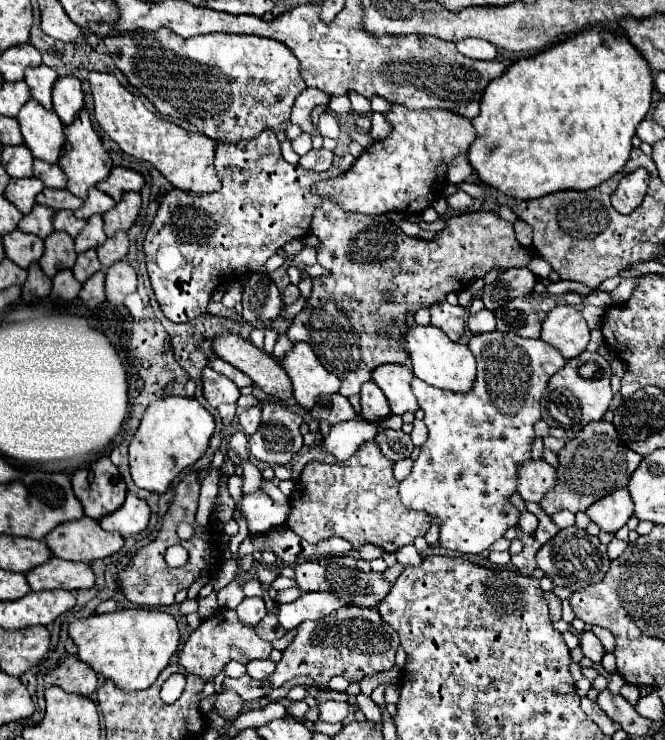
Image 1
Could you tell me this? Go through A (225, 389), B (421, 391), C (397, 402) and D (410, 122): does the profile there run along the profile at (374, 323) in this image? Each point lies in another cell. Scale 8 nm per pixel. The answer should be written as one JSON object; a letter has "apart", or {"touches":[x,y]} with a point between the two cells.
{"A":"apart","B":"apart","C":{"touches":[374,369]},"D":{"touches":[353,211]}}

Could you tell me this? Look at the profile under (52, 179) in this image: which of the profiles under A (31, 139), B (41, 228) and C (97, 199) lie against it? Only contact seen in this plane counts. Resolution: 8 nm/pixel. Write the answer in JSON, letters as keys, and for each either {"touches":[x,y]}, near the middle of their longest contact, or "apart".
{"A":{"touches":[46,161]},"B":"apart","C":"apart"}

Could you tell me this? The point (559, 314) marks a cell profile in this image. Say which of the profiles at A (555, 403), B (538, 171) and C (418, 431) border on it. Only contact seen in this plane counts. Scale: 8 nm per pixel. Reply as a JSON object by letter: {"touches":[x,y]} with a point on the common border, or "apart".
{"A":{"touches":[577,355]},"B":"apart","C":"apart"}

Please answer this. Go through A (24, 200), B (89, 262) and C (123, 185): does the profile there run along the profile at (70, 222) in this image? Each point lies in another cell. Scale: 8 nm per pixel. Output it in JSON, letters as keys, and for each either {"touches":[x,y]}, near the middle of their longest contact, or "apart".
{"A":"apart","B":"apart","C":"apart"}

